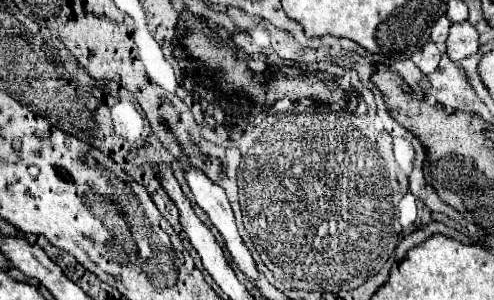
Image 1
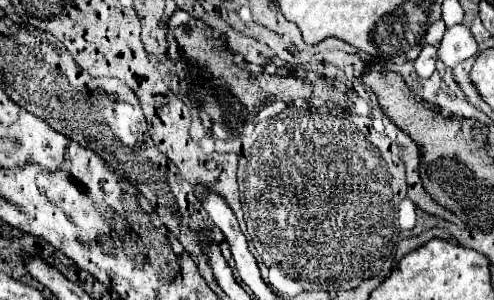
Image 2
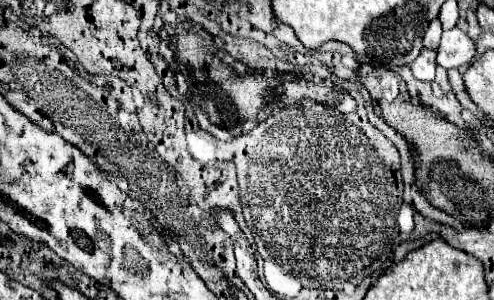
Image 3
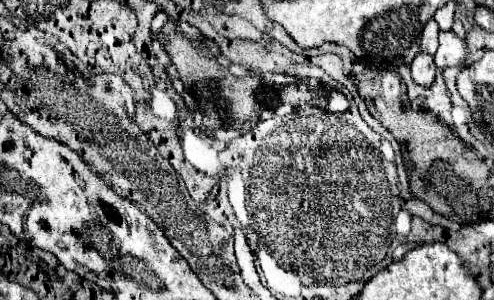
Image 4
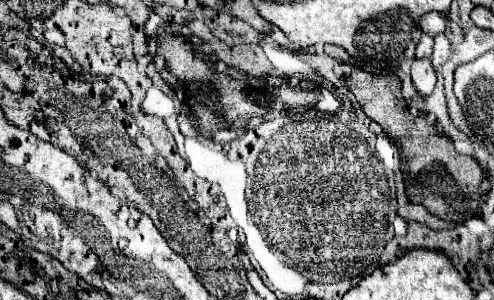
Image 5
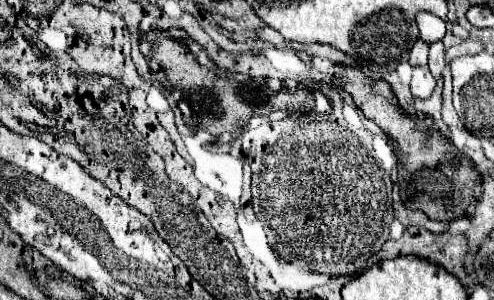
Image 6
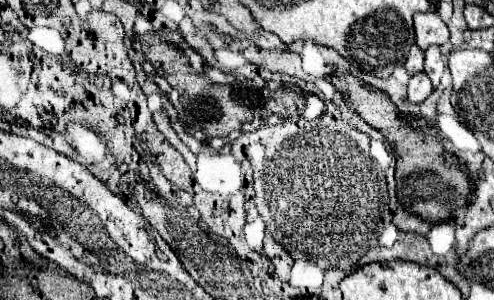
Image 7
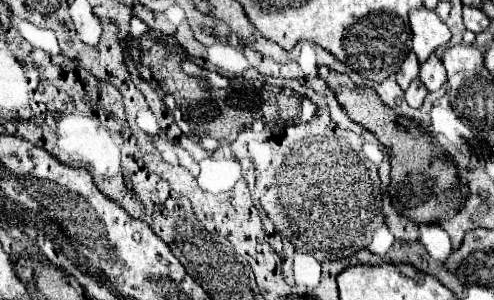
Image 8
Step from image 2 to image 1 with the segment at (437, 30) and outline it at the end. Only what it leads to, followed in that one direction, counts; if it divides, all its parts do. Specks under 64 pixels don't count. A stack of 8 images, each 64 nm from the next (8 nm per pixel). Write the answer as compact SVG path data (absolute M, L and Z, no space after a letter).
M442 16L442 18L434 24L432 34L430 34L430 40L432 40L432 42L436 42L436 44L442 44L442 42L448 38L448 28L450 28L448 18L446 18L446 16Z

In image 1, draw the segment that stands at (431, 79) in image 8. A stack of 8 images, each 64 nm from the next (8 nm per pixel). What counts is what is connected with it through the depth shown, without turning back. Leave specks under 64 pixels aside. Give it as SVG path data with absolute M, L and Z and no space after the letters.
M460 22L450 26L450 34L446 40L444 54L452 62L460 62L466 56L472 56L478 52L478 32L470 22Z

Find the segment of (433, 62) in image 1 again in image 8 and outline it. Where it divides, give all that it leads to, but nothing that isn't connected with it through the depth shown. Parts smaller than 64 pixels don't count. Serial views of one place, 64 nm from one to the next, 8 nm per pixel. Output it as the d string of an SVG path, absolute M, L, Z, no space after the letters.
M414 80L410 84L410 88L406 90L406 102L412 106L412 108L420 108L424 98L426 98L428 92L424 92L424 86L420 84L420 80Z

